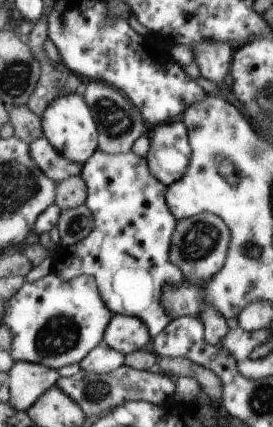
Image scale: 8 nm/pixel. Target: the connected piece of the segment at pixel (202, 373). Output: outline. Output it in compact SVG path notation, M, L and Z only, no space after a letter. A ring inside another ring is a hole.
M158 358L154 360L152 366L156 372L160 372L162 376L192 376L200 388L202 388L202 396L218 402L220 394L222 394L222 384L218 380L218 376L210 374L206 368L188 362L186 358Z

